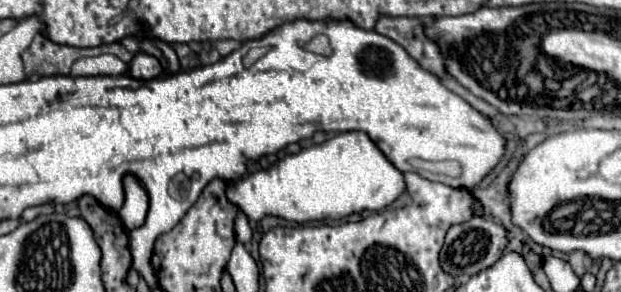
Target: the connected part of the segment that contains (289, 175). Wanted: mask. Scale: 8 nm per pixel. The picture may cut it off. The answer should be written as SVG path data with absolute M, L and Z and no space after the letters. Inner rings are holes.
M341 132L323 144L311 144L297 154L269 164L269 168L247 174L227 184L227 200L249 220L279 216L291 222L341 220L363 210L383 210L407 190L403 174L383 156L365 132Z

